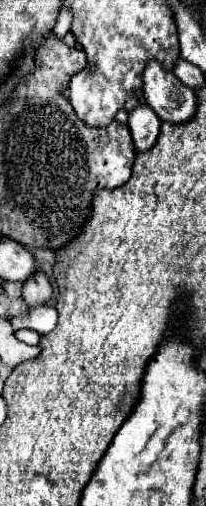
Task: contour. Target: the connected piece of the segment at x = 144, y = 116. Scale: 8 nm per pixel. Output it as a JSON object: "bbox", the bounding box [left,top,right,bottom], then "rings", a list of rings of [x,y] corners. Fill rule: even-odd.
{"bbox":[128,103,160,151],"rings":[[[140,103],[136,109],[128,113],[128,127],[136,145],[136,151],[146,151],[156,143],[156,137],[160,133],[160,119],[158,115],[146,105]]]}

